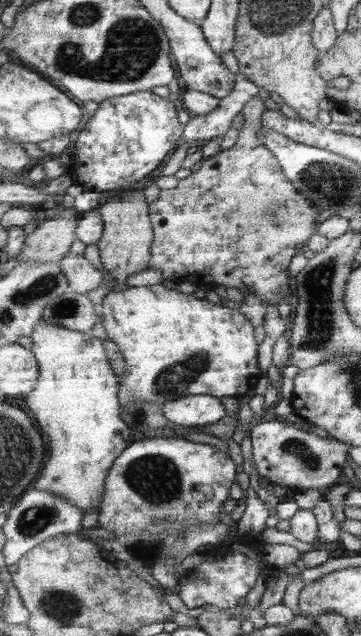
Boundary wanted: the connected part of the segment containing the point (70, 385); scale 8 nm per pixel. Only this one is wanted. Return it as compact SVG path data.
M41 319L30 338L40 365L40 380L25 402L48 444L44 467L32 487L73 501L85 514L94 504L100 508L113 463L136 438L121 416L118 377L107 358L104 341L91 333Z

